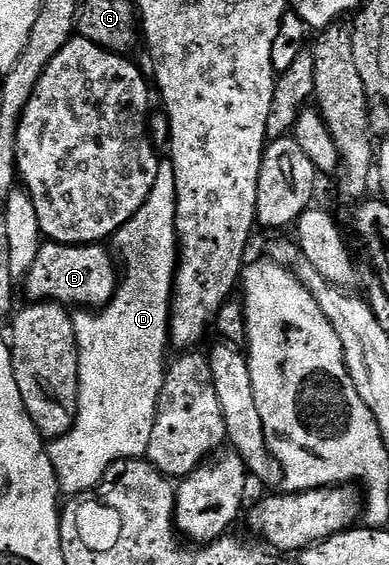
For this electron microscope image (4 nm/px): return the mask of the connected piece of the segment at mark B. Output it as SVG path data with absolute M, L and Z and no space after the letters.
M43 243L24 281L29 299L69 306L74 310L105 308L118 290L120 268L116 260L114 265L113 258L104 249L102 244Z

